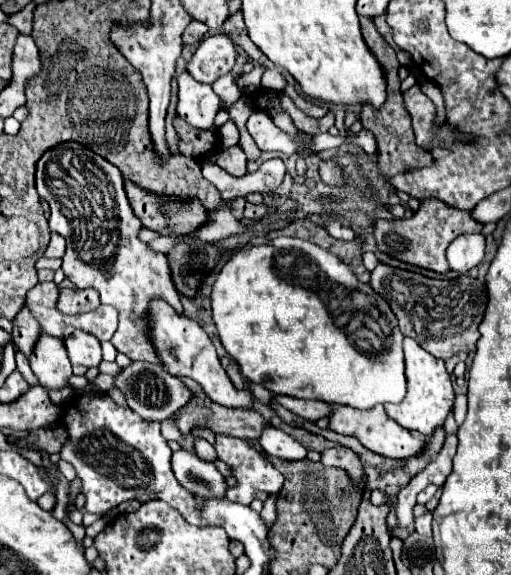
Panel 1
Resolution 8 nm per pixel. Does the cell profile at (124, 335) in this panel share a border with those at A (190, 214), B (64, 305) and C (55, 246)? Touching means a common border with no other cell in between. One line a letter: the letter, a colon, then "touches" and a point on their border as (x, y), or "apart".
A: touches (131, 205)
B: touches (92, 289)
C: touches (63, 238)

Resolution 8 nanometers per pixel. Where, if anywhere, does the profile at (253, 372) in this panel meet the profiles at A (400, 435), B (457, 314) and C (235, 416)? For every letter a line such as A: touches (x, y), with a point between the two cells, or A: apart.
A: touches (355, 407)
B: touches (389, 306)
C: apart

